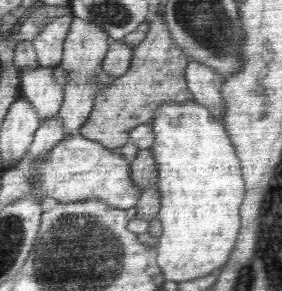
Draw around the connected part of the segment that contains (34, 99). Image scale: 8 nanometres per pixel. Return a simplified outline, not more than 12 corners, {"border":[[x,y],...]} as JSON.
{"border":[[53,67],[20,71],[21,95],[41,122],[57,116],[64,86]]}

